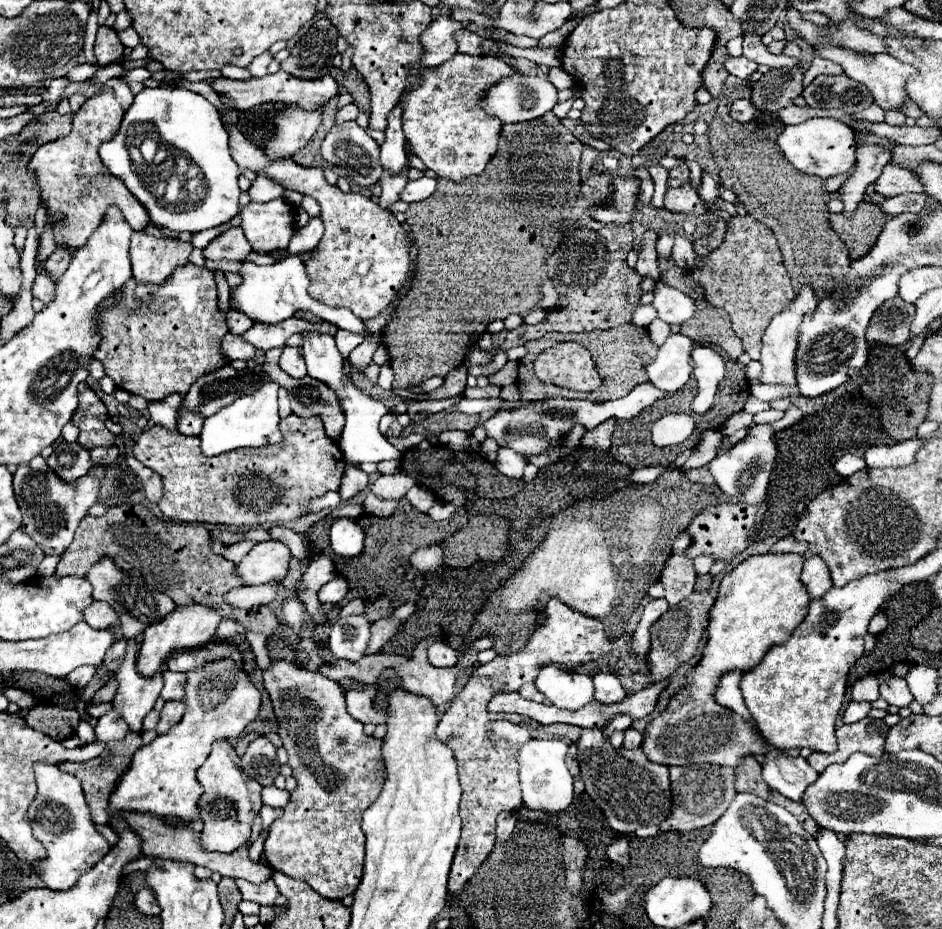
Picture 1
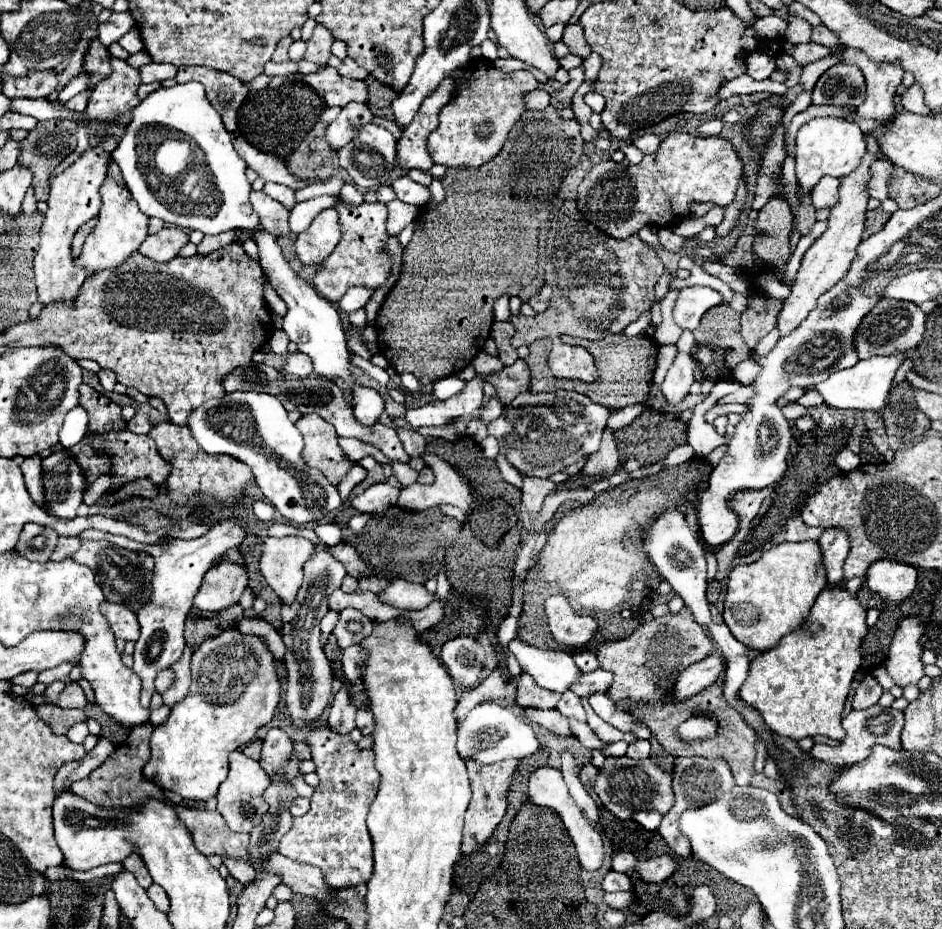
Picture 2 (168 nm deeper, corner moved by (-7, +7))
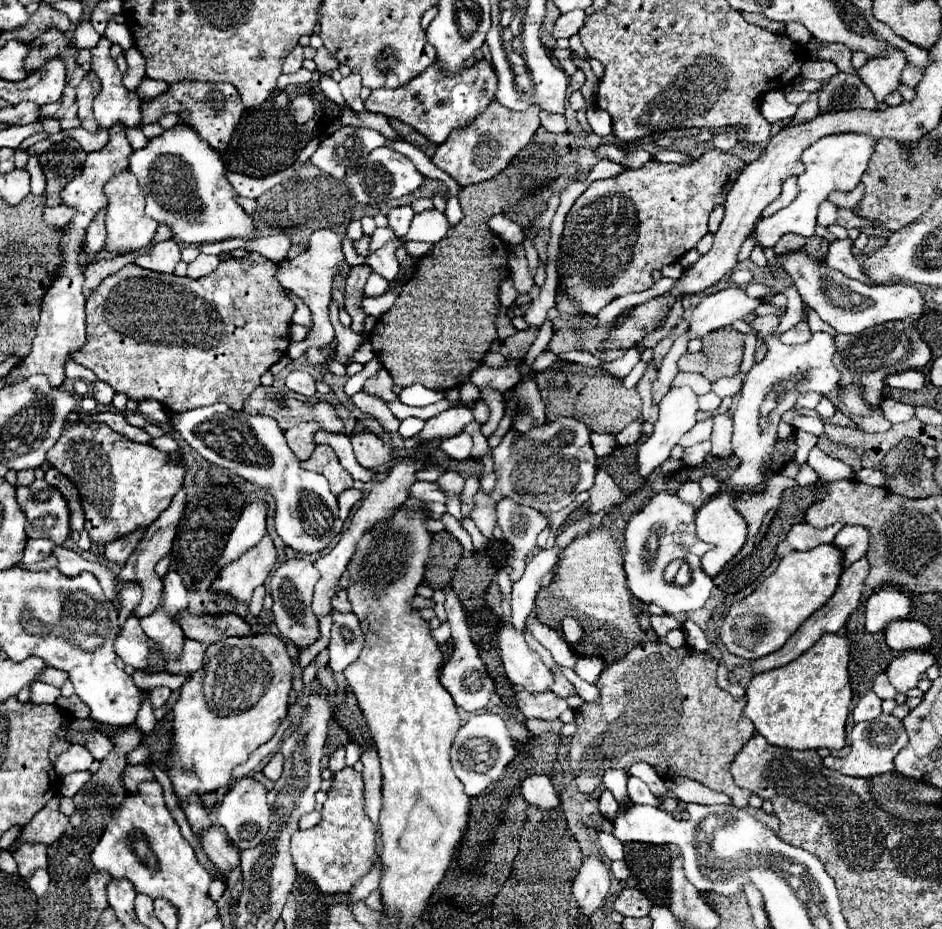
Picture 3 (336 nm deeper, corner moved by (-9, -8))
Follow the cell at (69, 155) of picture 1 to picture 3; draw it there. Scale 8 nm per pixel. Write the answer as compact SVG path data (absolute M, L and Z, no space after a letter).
M105 36L99 40L99 44L95 48L91 48L91 54L93 54L91 70L95 70L95 74L101 80L101 92L95 98L93 116L99 124L99 128L111 128L113 124L121 124L125 128L138 128L142 117L139 96L135 92L129 92L123 86L123 76L119 74L119 68L115 64L115 60L109 56L109 48L111 48L111 42Z

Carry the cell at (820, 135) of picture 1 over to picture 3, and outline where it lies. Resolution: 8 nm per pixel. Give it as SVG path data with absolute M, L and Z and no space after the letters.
M853 132L825 136L825 138L817 140L815 144L811 144L801 156L805 170L803 170L803 174L799 174L799 196L787 208L757 222L757 226L753 228L757 244L761 244L765 248L773 248L777 244L777 240L787 232L795 232L805 238L813 236L819 204L823 200L827 200L827 196L831 192L835 192L835 190L851 192L861 182L861 176L867 168L869 156L873 154L873 148L875 148L875 140L871 136L853 134Z

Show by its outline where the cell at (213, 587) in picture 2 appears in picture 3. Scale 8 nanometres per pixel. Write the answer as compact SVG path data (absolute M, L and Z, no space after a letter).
M265 534L257 546L253 546L239 560L227 564L219 572L217 580L211 584L211 590L217 596L229 596L241 604L249 604L253 590L259 584L265 584L273 564L275 546L269 534Z

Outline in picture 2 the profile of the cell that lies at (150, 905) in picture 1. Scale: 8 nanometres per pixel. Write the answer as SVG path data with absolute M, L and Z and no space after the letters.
M151 885L149 891L147 891L147 895L149 895L149 899L153 901L153 905L155 905L159 911L163 911L163 913L169 911L169 897L167 897L167 893L161 889L161 885Z

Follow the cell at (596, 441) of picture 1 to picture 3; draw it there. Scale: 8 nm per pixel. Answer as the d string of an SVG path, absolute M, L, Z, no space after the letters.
M597 470L597 478L595 478L595 484L589 488L589 506L595 512L607 508L607 506L613 506L613 504L621 504L625 500L625 494L619 490L619 486L613 482L613 478L607 474L607 470Z

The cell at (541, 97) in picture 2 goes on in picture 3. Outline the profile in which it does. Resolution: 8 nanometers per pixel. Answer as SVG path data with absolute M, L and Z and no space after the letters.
M541 110L541 126L549 132L567 132L567 120L565 116L559 116L559 114L553 114L553 112L545 112Z

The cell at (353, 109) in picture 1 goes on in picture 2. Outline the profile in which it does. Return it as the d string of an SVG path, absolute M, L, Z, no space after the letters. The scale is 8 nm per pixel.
M359 103L345 105L341 109L339 117L327 127L327 133L325 133L327 143L337 153L343 145L347 145L349 141L355 139L355 133L359 131L359 127L363 127L371 121L373 121L373 113L367 105L359 105Z

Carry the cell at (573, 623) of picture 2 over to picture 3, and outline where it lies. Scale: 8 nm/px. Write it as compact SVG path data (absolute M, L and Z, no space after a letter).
M565 616L561 626L563 626L563 640L565 640L567 644L573 646L573 644L577 644L577 642L583 638L583 628L581 628L581 624L579 624L577 620Z

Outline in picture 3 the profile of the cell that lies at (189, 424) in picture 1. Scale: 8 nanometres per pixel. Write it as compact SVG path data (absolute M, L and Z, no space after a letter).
M249 252L245 258L237 260L237 258L227 258L223 260L215 272L211 272L209 276L197 278L197 280L189 280L187 276L175 276L175 274L159 274L159 272L149 272L137 264L127 264L125 268L121 268L117 274L107 276L87 298L87 340L85 344L73 352L73 360L85 368L89 368L91 372L95 372L97 380L107 382L115 392L123 392L127 394L129 400L133 402L143 402L143 400L159 400L165 410L169 414L177 414L177 412L187 412L193 408L201 408L201 406L213 406L217 402L229 404L233 410L241 410L245 398L261 384L259 378L263 372L267 372L281 356L287 354L289 348L289 326L291 326L291 316L295 312L295 304L291 300L287 300L283 296L283 290L279 286L279 282L275 280L275 268L277 264L267 260L265 256L257 254L257 252Z

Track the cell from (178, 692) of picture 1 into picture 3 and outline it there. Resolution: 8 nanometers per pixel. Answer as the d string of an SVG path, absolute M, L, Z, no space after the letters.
M165 686L153 688L153 690L151 690L151 704L153 704L153 708L161 708L161 706L167 702L169 694L171 694L171 690L165 688Z

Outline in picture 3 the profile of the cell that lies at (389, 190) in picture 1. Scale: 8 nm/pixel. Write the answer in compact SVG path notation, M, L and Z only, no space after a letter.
M481 60L475 66L461 70L459 74L443 74L437 64L433 64L425 72L421 72L421 76L413 78L409 84L397 90L373 90L365 102L365 110L380 113L388 118L399 118L405 124L413 126L427 140L433 140L433 144L437 144L445 142L453 128L465 126L475 116L479 116L495 98L495 90L497 76L487 60Z

